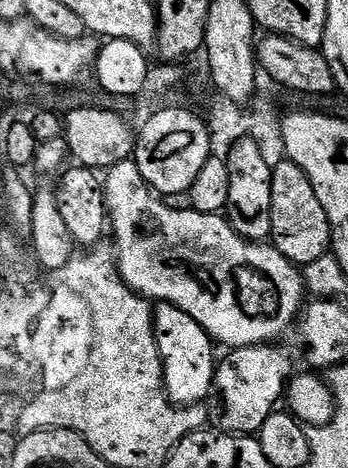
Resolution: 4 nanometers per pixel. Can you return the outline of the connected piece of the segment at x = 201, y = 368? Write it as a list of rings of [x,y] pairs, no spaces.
[[[159,302],[154,311],[154,336],[162,358],[162,381],[170,402],[175,405],[201,404],[198,402],[209,396],[214,385],[216,370],[216,347],[210,334],[173,303]]]

